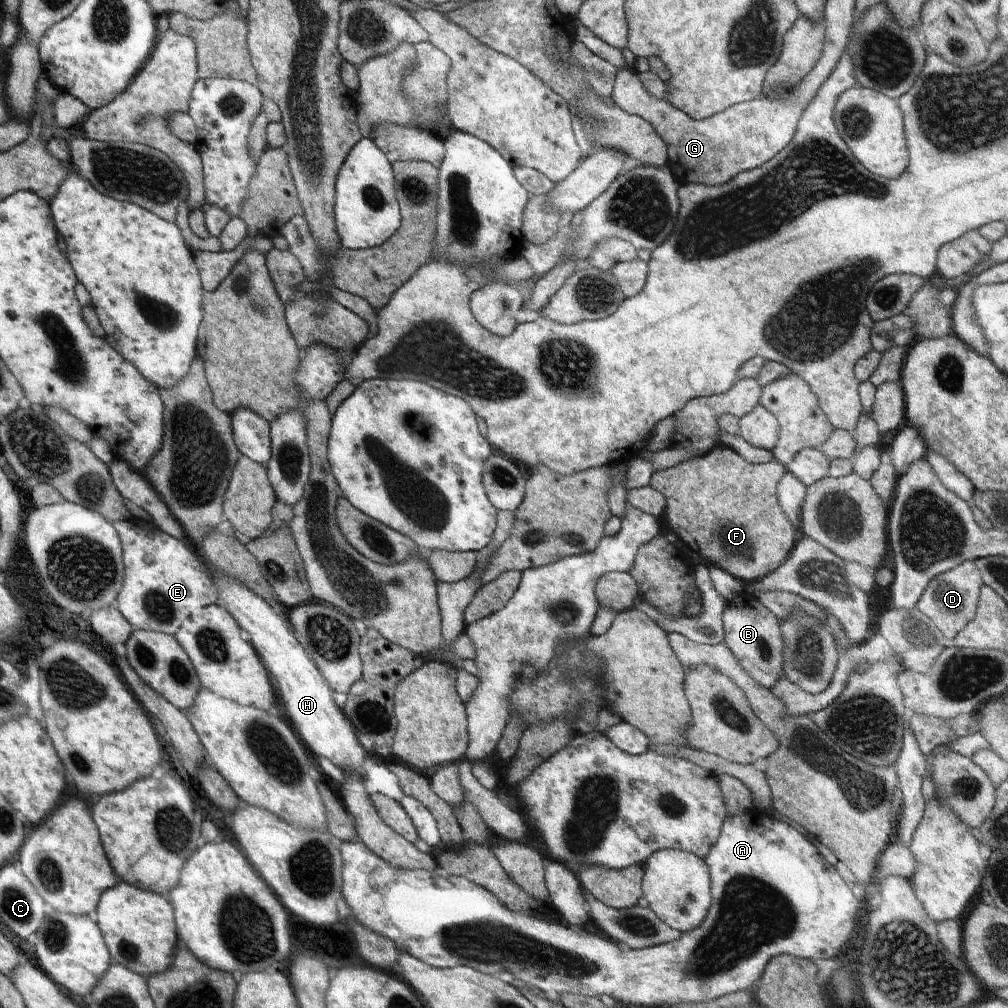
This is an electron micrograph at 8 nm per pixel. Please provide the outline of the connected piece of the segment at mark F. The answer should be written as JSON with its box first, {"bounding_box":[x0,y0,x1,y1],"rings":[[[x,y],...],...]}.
{"bounding_box":[650,445,800,584],"rings":[[[719,445],[700,457],[690,458],[667,470],[656,470],[651,475],[650,485],[666,498],[666,508],[661,519],[666,533],[672,530],[690,550],[699,553],[704,560],[728,572],[746,584],[753,584],[769,576],[790,555],[800,534],[790,528],[784,512],[778,504],[777,485],[786,473],[785,467],[775,460],[763,464],[747,462],[732,448]]]}

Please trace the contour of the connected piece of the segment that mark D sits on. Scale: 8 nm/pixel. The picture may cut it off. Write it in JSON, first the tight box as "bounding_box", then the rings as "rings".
{"bounding_box":[916,561,983,641],"rings":[[[974,561],[962,562],[960,566],[940,574],[922,592],[920,600],[916,602],[916,609],[922,612],[942,632],[947,641],[954,639],[974,619],[977,612],[980,588],[983,581]]]}

